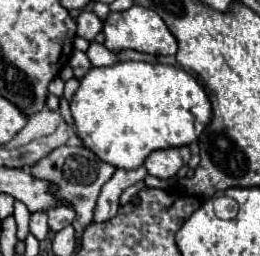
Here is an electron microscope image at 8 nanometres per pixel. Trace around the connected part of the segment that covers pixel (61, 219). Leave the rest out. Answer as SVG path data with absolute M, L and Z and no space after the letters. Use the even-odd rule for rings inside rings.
M55 206L47 214L49 214L49 228L53 232L59 232L61 228L69 226L75 218L75 212L69 206Z

